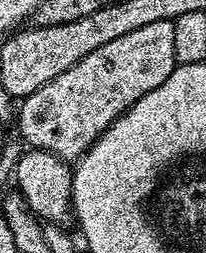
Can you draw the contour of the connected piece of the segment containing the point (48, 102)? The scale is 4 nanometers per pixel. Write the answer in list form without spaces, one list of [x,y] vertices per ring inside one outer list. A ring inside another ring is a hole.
[[[156,20],[156,24],[147,24],[145,28],[136,28],[136,32],[128,32],[128,36],[120,36],[96,48],[96,52],[88,52],[80,64],[72,64],[68,72],[60,72],[56,80],[48,80],[32,96],[21,99],[20,109],[16,114],[16,127],[22,133],[27,147],[44,149],[65,160],[77,160],[83,152],[92,148],[94,141],[114,123],[140,96],[152,92],[152,88],[160,88],[164,80],[175,68],[176,44],[172,41],[173,21]]]

